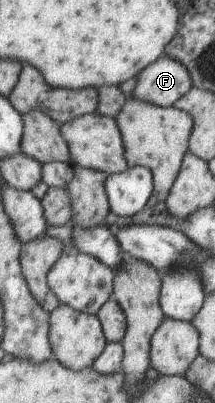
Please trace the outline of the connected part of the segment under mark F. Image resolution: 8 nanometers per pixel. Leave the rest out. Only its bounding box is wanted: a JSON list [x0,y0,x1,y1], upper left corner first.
[130,55,192,108]

